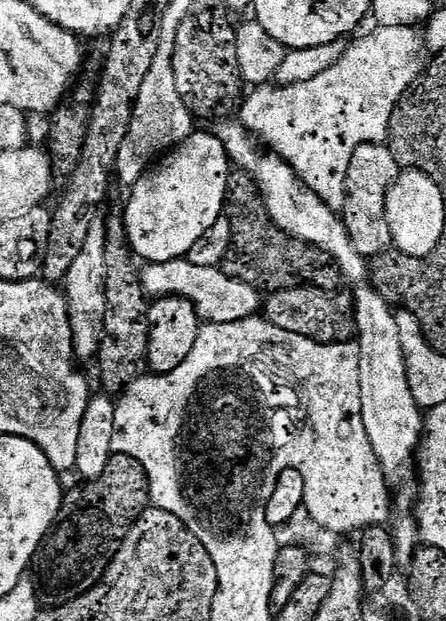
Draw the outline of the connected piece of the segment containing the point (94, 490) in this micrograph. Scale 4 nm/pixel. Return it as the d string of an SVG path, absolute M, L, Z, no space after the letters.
M113 454L101 476L81 485L72 490L70 487L64 493L55 523L43 537L33 563L34 569L39 569L42 589L63 602L80 598L103 579L119 544L151 501L151 485L145 468L133 456Z

